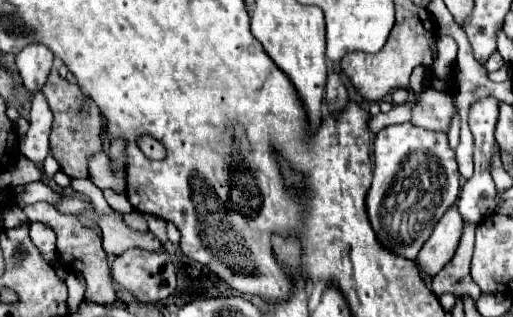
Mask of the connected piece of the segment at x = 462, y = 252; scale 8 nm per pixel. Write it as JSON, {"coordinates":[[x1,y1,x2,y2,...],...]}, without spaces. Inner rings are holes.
{"coordinates":[[466,222,466,228,462,232,454,258,432,280,432,292,436,296,442,296,444,292,450,292,454,296,472,296,474,300,482,296,482,290,472,282,468,274,470,258,474,250,474,232,476,232,476,224]]}

